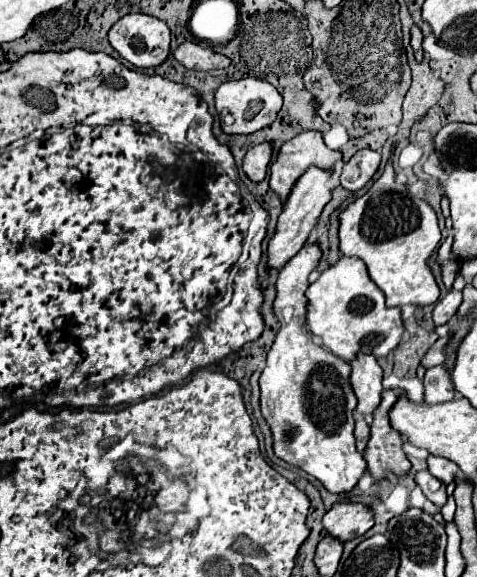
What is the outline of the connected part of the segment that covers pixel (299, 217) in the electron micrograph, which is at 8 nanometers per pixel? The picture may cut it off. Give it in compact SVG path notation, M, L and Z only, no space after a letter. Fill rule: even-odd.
M310 166L300 178L298 182L294 184L292 192L288 194L288 198L284 200L284 206L282 206L282 214L278 216L278 224L276 224L276 232L274 236L270 238L268 242L268 262L266 262L266 268L270 268L272 272L280 272L286 262L290 258L294 258L294 254L300 252L300 248L308 242L310 238L310 232L314 230L316 222L318 222L318 216L322 212L322 208L330 202L332 198L332 190L328 188L328 180L332 178L334 170L328 168L318 168L318 166Z

